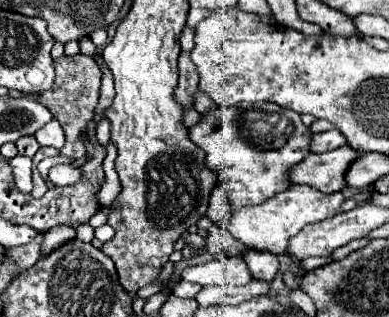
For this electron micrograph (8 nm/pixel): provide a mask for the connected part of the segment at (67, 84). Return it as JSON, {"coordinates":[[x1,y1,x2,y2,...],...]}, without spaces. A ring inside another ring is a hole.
{"coordinates":[[73,55,73,57,59,57,53,59,53,69,57,73,55,77,55,85,53,89,41,93,41,103,53,113,55,119,59,119,63,131,65,131,65,145,63,149,55,149,55,147,39,147,39,151,35,153,32,159,32,180,33,189,31,195,35,198,42,197,47,191,48,187,45,180,37,169,37,163,45,157,55,157,55,155,65,155,74,159,81,159,85,157,85,145,81,143,81,133,87,129,89,119,95,113,95,105,99,99,99,85,101,85,101,69,99,65,85,55]]}

